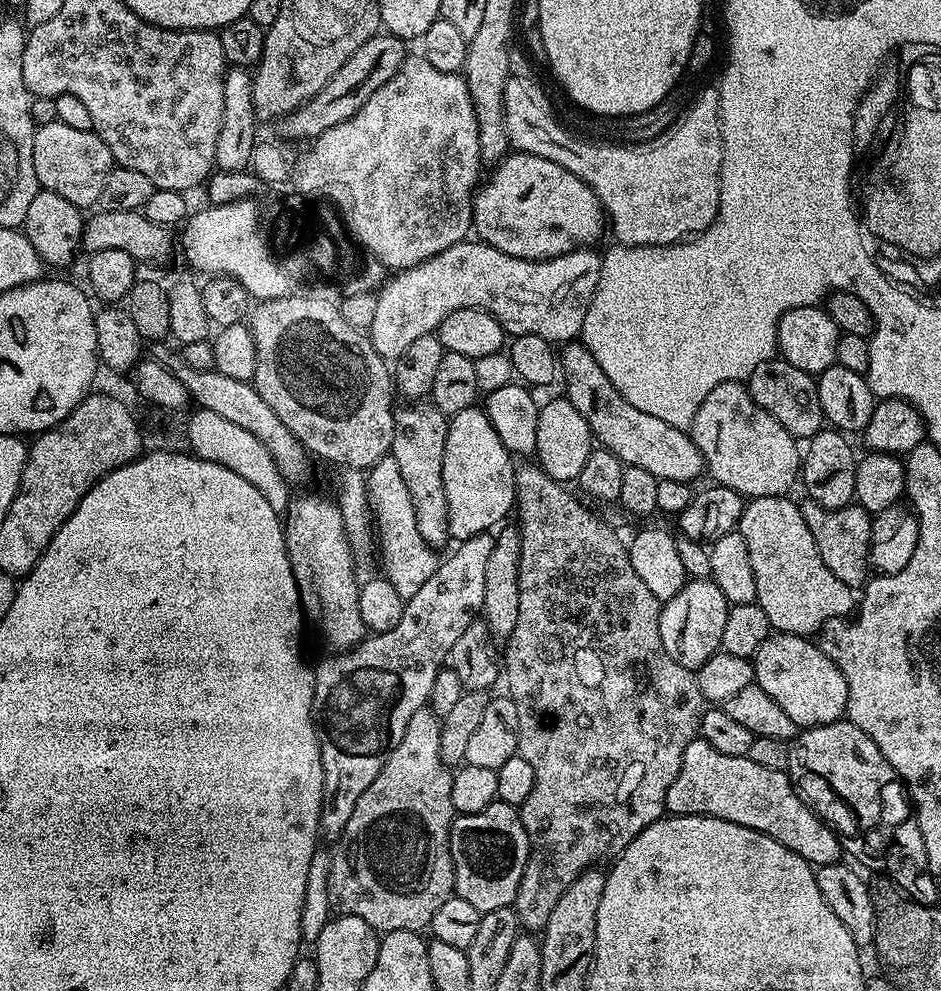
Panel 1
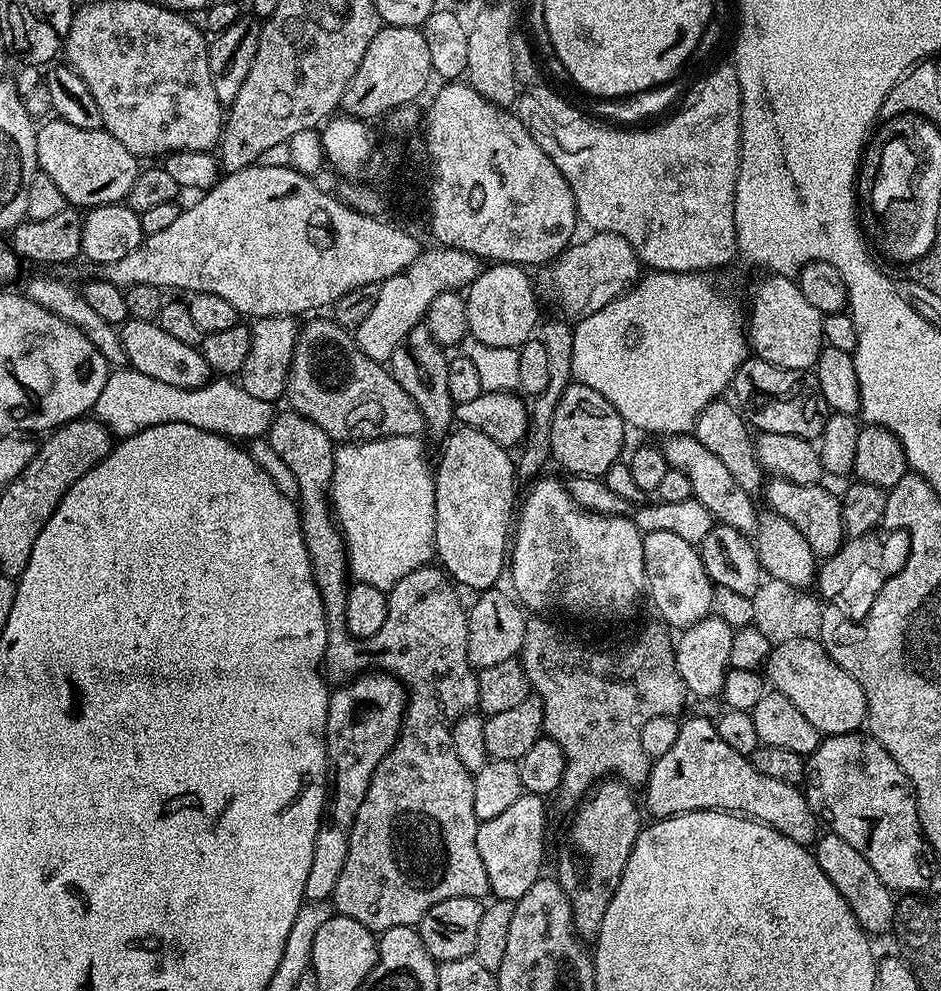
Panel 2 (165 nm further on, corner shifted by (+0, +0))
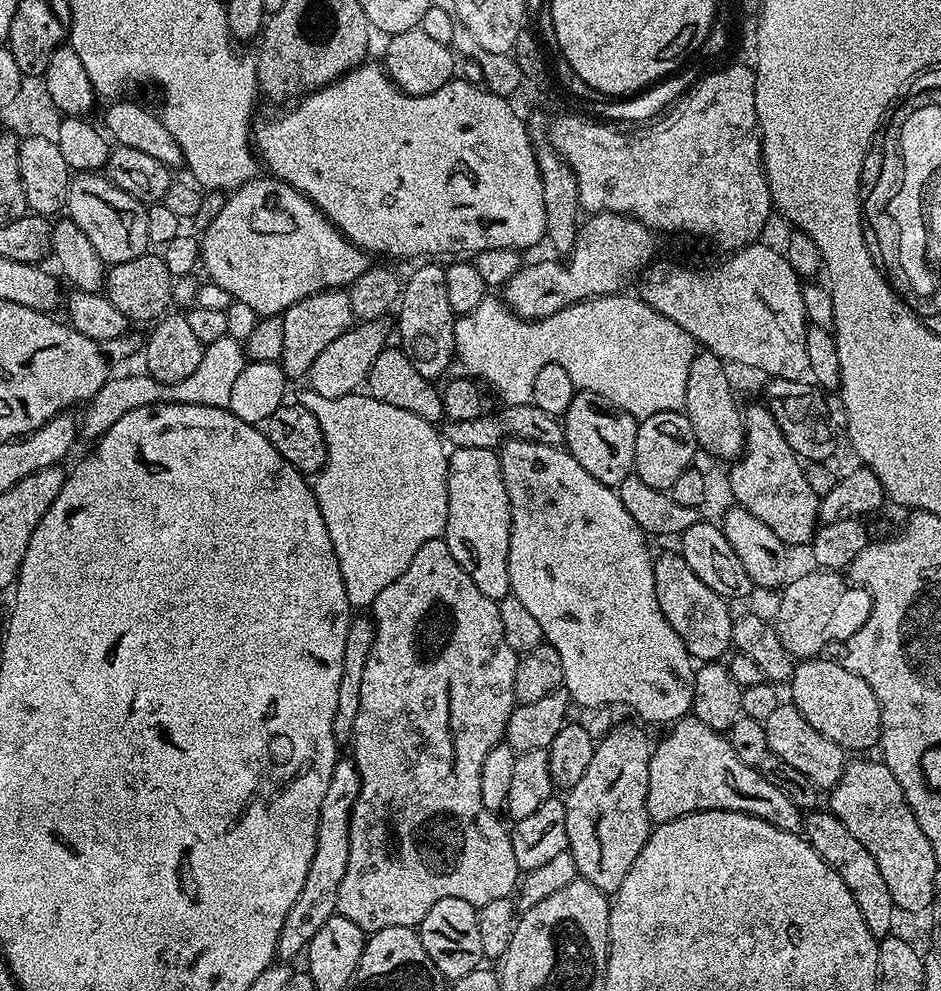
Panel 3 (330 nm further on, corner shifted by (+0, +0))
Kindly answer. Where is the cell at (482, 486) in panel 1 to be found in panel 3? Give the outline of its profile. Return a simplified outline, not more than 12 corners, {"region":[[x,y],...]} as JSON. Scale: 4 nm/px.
{"region":[[452,448],[442,539],[486,598],[512,590],[491,448]]}

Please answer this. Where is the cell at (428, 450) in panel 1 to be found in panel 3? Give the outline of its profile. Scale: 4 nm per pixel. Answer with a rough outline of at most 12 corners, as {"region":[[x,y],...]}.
{"region":[[424,262],[403,281],[398,347],[436,382],[454,364],[446,274]]}

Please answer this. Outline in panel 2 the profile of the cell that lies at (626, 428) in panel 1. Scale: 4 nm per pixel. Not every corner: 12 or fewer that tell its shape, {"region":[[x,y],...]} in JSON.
{"region":[[695,435],[669,436],[668,467],[690,478],[713,521],[755,533],[753,493]]}

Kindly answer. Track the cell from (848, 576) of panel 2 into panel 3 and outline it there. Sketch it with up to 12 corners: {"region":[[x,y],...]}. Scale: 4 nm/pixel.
{"region":[[836,570],[793,575],[774,619],[797,661],[851,638],[872,593]]}

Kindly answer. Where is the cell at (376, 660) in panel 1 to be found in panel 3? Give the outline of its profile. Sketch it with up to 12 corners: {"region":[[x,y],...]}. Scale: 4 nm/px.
{"region":[[337,759],[318,810],[314,858],[276,954],[301,955],[337,915],[359,793]]}

